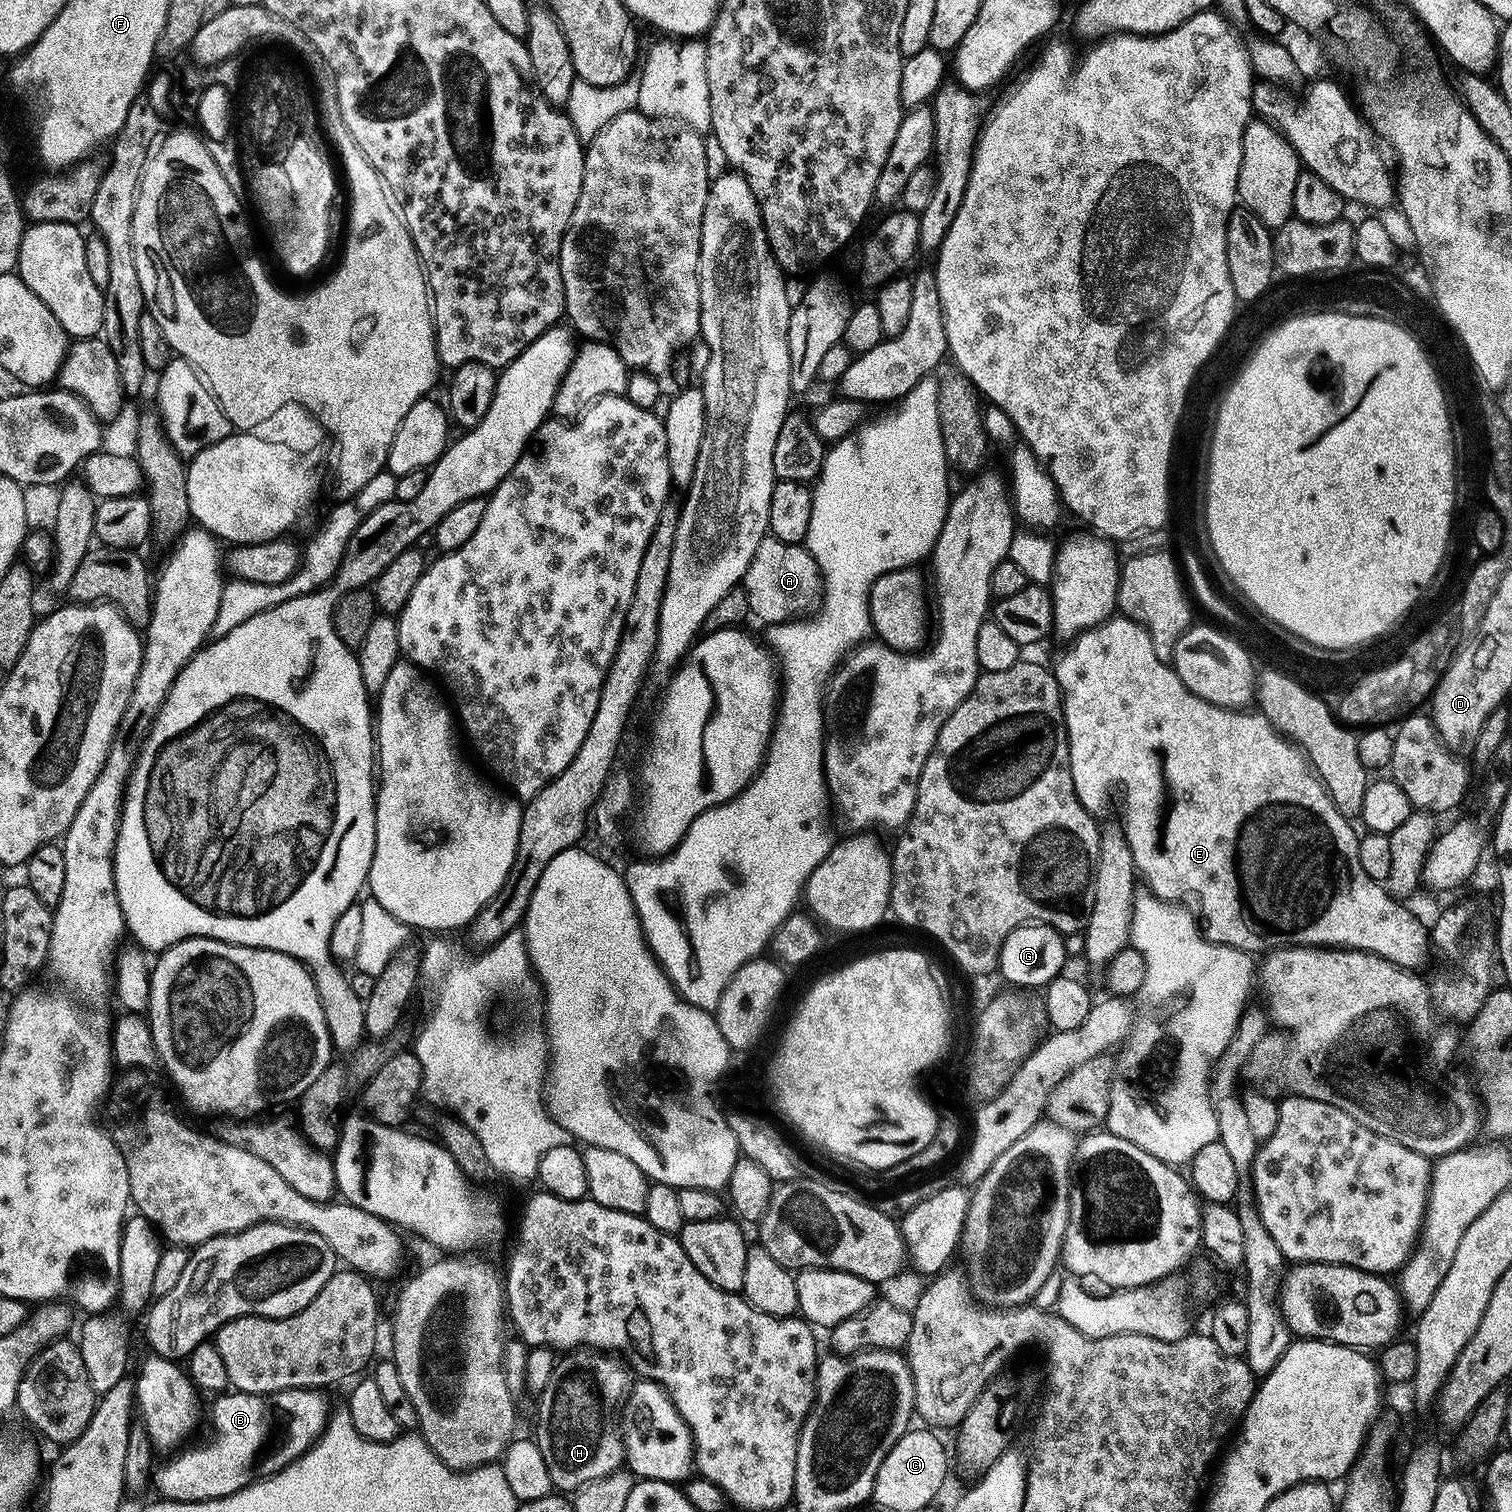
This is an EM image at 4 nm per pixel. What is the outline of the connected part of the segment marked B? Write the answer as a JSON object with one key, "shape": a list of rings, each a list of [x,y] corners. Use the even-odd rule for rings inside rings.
{"shape":[[[314,1388],[268,1392],[265,1396],[235,1390],[217,1395],[212,1404],[212,1437],[208,1444],[185,1447],[169,1455],[172,1457],[154,1472],[156,1488],[160,1491],[157,1493],[163,1499],[186,1503],[217,1500],[265,1476],[281,1472],[324,1433],[330,1415],[324,1395],[323,1391]]]}

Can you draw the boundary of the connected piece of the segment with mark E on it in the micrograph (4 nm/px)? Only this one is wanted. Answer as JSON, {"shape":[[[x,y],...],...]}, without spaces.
{"shape":[[[1123,614],[1113,615],[1111,620],[1105,624],[1099,624],[1096,628],[1091,628],[1085,632],[1081,632],[1079,636],[1071,641],[1070,646],[1060,657],[1057,658],[1056,664],[1051,665],[1052,672],[1056,675],[1056,681],[1060,687],[1060,700],[1064,703],[1064,725],[1068,731],[1068,753],[1070,754],[1070,778],[1074,778],[1074,790],[1078,794],[1078,802],[1082,802],[1082,806],[1093,814],[1100,814],[1100,811],[1108,804],[1108,799],[1111,798],[1112,792],[1120,792],[1120,823],[1126,842],[1129,843],[1130,853],[1133,855],[1133,866],[1138,873],[1139,879],[1145,880],[1147,891],[1151,892],[1159,900],[1167,900],[1169,902],[1188,902],[1184,900],[1193,900],[1196,903],[1195,911],[1198,913],[1199,923],[1202,925],[1204,936],[1212,944],[1219,944],[1226,948],[1237,948],[1249,954],[1267,954],[1273,948],[1353,948],[1359,952],[1372,952],[1375,956],[1381,956],[1382,959],[1388,960],[1392,964],[1398,965],[1400,968],[1409,970],[1420,970],[1420,967],[1428,960],[1428,952],[1430,953],[1430,932],[1410,909],[1407,908],[1407,903],[1401,902],[1399,899],[1389,895],[1387,887],[1383,883],[1378,882],[1377,877],[1362,868],[1359,862],[1359,839],[1358,833],[1352,829],[1353,821],[1349,817],[1344,816],[1336,809],[1334,802],[1328,797],[1328,792],[1324,789],[1324,785],[1320,782],[1320,777],[1312,771],[1307,760],[1304,759],[1304,753],[1296,747],[1293,741],[1285,738],[1278,731],[1272,721],[1267,720],[1259,711],[1256,710],[1237,710],[1234,708],[1223,708],[1217,704],[1206,702],[1202,698],[1198,698],[1198,694],[1194,694],[1190,690],[1186,690],[1186,686],[1182,682],[1182,678],[1178,678],[1175,668],[1171,663],[1165,662],[1158,658],[1158,654],[1154,650],[1154,642],[1150,638],[1150,634],[1142,625],[1136,624],[1129,620]]]}

